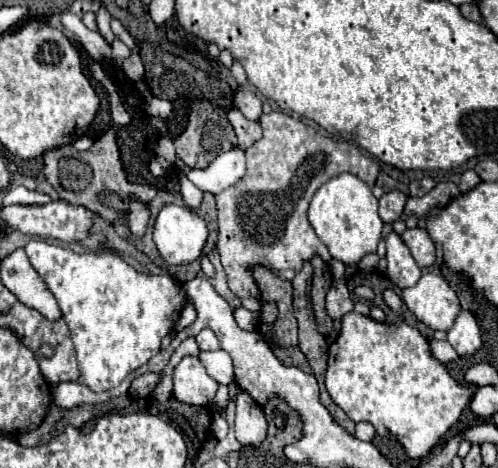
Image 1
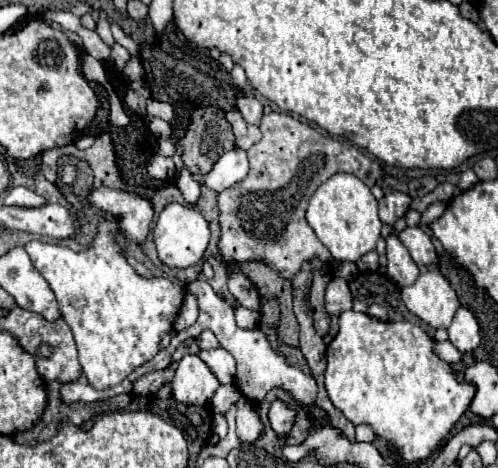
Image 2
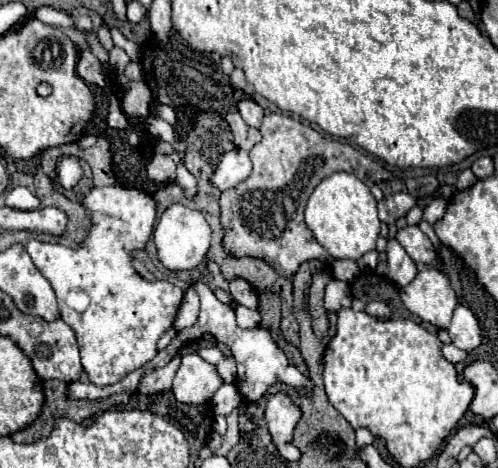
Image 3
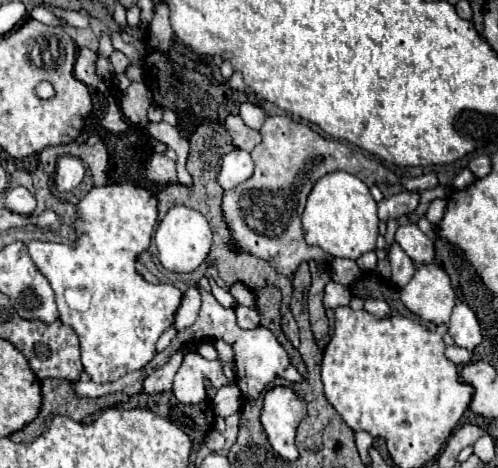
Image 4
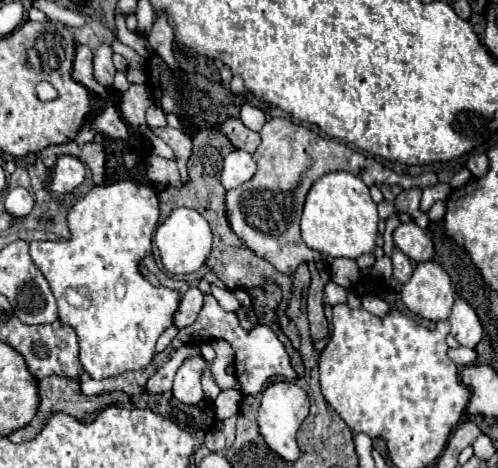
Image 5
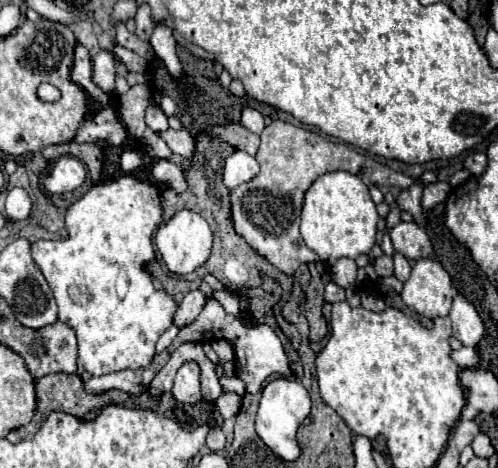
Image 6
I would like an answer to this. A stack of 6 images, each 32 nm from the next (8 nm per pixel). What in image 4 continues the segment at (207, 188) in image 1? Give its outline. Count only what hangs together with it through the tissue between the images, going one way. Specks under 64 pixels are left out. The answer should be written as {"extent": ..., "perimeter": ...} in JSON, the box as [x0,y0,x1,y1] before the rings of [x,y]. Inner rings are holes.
{"extent":[216,148,252,190],"perimeter":[[[236,148],[222,158],[222,166],[216,176],[216,182],[224,190],[230,190],[242,184],[244,180],[248,180],[248,176],[252,176],[252,158],[248,152]]]}

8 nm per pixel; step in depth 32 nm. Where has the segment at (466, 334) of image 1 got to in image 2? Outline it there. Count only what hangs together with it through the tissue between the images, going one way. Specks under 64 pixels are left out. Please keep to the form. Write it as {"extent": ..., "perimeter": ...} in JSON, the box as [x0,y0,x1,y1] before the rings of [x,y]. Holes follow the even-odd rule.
{"extent":[448,308,480,354],"perimeter":[[[460,308],[456,312],[454,322],[448,328],[448,340],[462,354],[474,352],[480,346],[480,326],[478,326],[478,322],[470,310]]]}

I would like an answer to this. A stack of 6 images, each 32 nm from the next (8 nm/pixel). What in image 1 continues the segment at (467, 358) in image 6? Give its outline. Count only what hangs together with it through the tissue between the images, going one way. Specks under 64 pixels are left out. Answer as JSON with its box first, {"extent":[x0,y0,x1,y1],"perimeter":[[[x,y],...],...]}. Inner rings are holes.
{"extent":[430,338,458,362],"perimeter":[[[432,338],[430,340],[430,352],[432,352],[432,356],[436,358],[436,360],[440,360],[440,362],[450,362],[450,360],[456,360],[458,356],[456,356],[456,350],[446,342],[446,340],[436,340],[436,338]]]}

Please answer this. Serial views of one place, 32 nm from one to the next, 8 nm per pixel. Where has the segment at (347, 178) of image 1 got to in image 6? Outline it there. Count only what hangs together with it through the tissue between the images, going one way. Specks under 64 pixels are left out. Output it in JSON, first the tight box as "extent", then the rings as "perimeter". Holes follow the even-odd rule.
{"extent":[300,172,378,264],"perimeter":[[[328,172],[328,174],[316,178],[304,196],[300,234],[302,234],[302,240],[306,242],[306,246],[310,250],[314,250],[322,262],[334,264],[342,256],[358,258],[360,254],[368,254],[372,250],[372,246],[376,244],[376,222],[378,222],[378,212],[376,212],[376,204],[372,202],[372,198],[368,194],[368,186],[350,172]]]}

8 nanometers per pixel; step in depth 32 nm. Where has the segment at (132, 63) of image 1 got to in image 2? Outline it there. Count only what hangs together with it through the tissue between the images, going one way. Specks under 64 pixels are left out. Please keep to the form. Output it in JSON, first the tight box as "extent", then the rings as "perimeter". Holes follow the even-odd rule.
{"extent":[122,56,144,80],"perimeter":[[[136,56],[128,60],[128,64],[124,66],[122,72],[124,72],[124,76],[128,80],[142,80],[142,76],[144,76],[144,68],[142,68],[142,64],[140,64],[140,60]]]}

